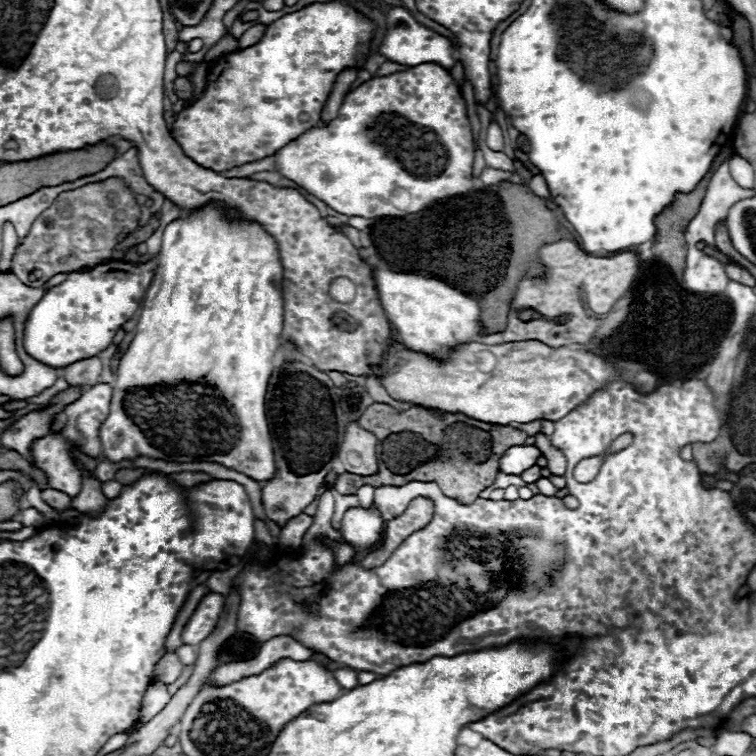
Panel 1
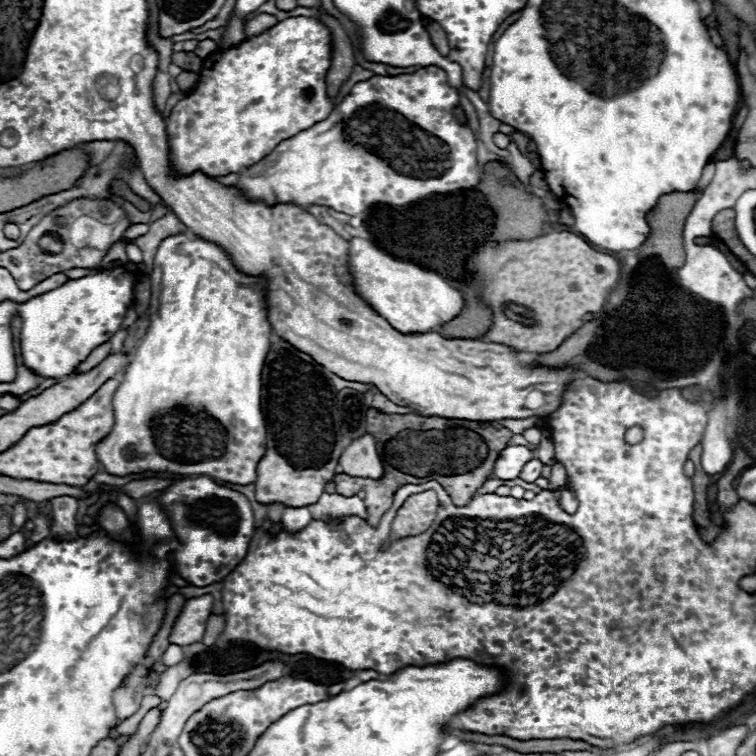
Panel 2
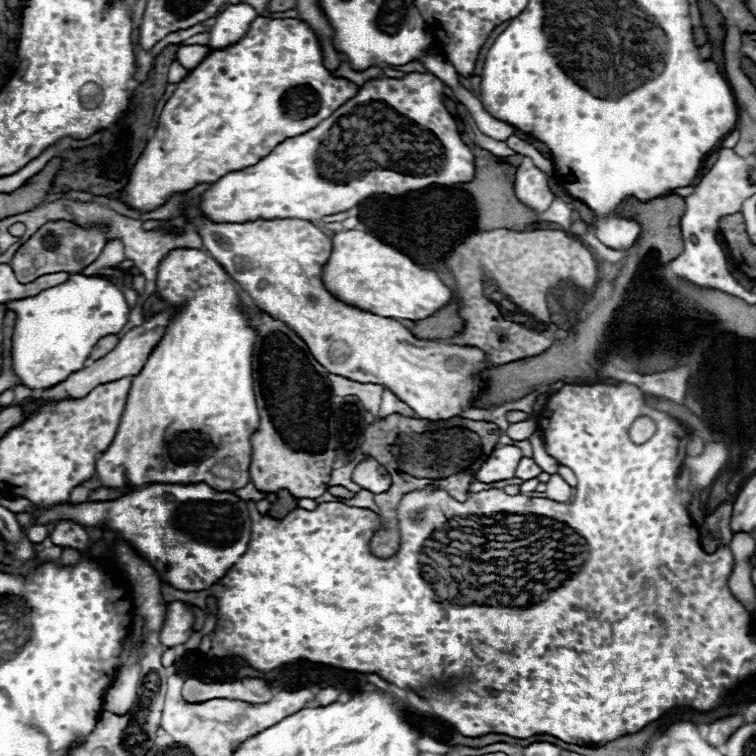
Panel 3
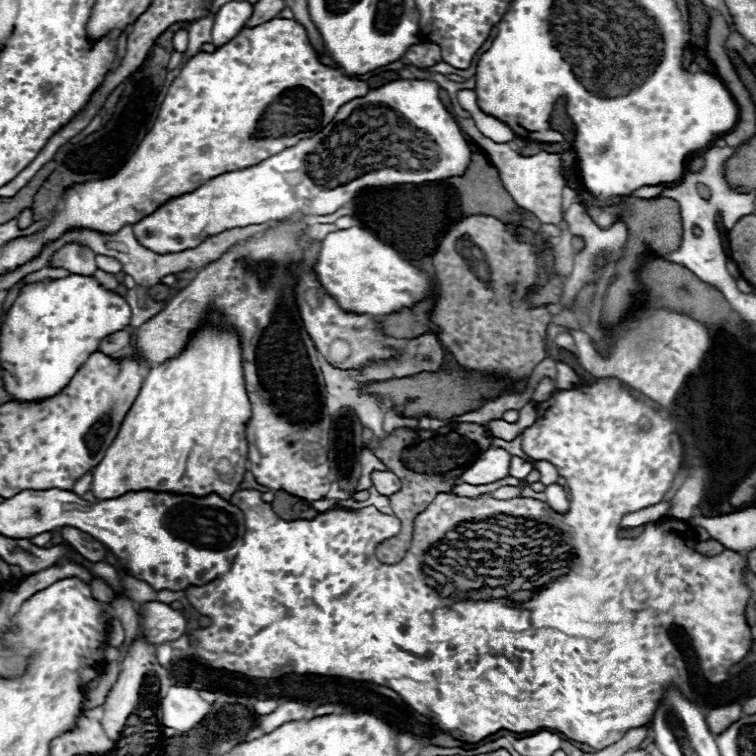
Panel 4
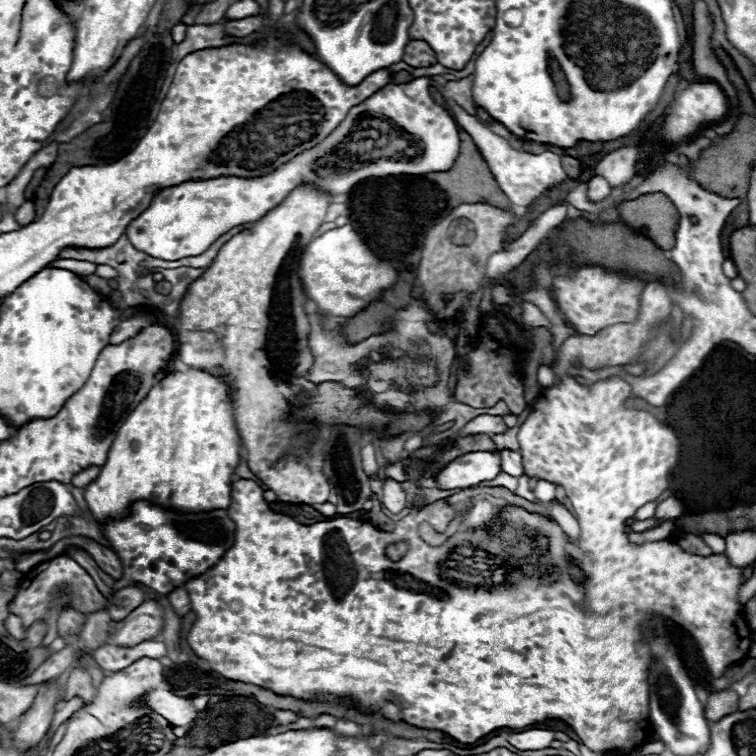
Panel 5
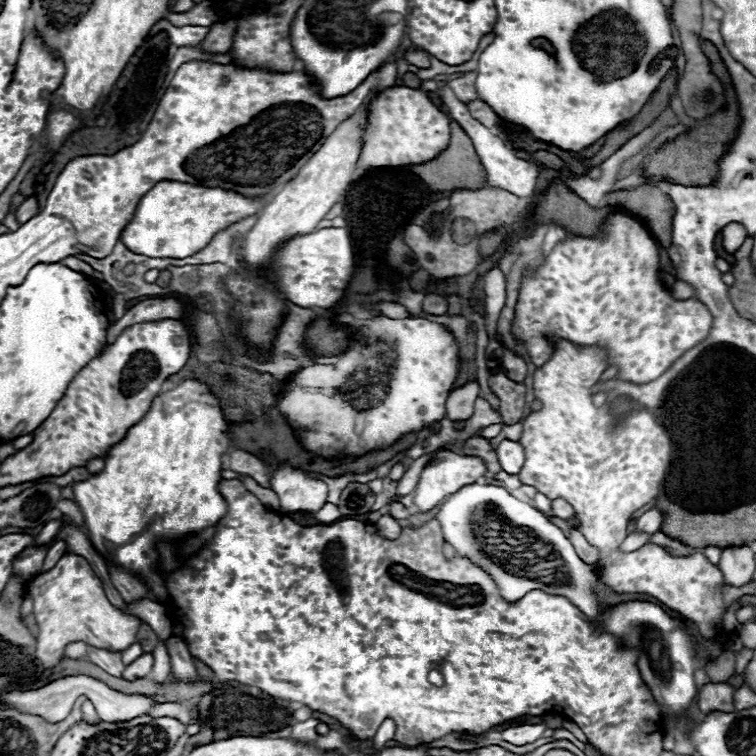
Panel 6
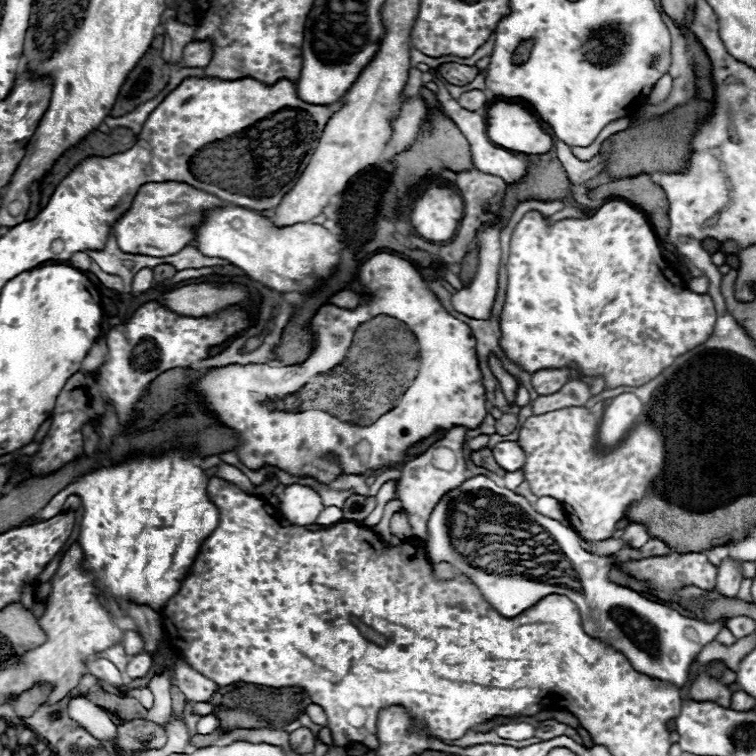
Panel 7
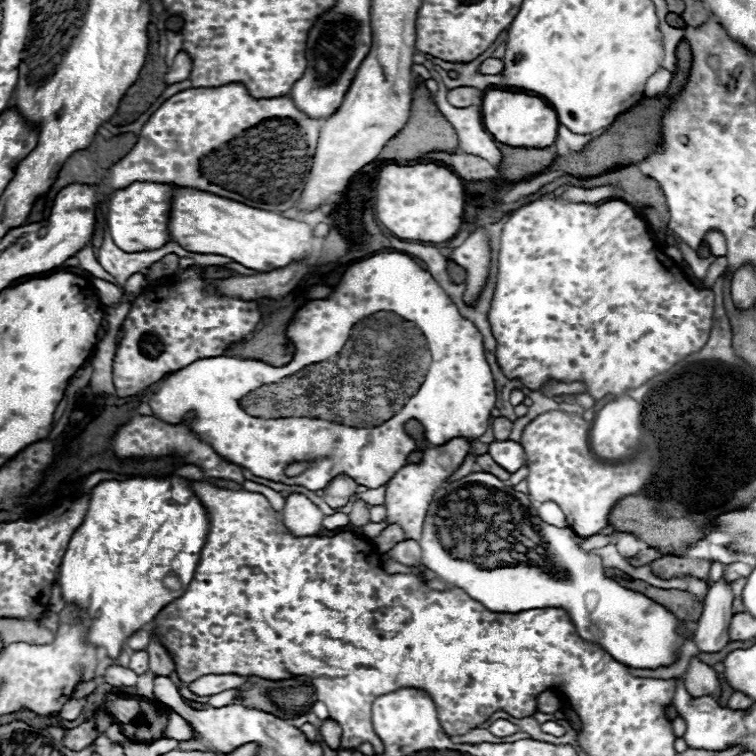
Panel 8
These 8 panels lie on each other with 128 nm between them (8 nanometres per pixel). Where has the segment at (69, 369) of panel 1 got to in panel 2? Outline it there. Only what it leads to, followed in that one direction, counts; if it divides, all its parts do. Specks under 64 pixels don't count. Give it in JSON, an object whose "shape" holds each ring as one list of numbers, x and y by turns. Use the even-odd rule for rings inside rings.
{"shape":[[106,342,106,344,102,344,102,346,98,346,96,350,92,350,92,352,90,352,90,356,88,356,84,362,80,362,80,364,78,364,78,368,74,370,74,374,88,372,90,368,98,366,98,364,108,356,108,354,110,354,110,342]]}

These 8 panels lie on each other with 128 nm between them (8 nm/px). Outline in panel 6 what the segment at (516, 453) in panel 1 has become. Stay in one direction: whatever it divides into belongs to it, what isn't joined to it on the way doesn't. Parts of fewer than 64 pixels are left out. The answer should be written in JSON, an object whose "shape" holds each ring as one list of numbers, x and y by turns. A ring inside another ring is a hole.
{"shape":[[438,452,434,460,422,470,420,482,414,490,414,504,418,510,428,512,448,494,458,492,462,486,476,482,486,474,486,464,476,456,454,452]]}

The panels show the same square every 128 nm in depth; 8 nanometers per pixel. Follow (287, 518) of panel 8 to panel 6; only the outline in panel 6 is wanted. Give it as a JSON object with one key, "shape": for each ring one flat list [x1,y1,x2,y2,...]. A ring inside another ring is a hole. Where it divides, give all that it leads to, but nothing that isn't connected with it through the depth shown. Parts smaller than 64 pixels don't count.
{"shape":[[272,474,270,486,278,494,280,506,288,512,316,512,326,504,328,486,318,478,310,478,310,474]]}

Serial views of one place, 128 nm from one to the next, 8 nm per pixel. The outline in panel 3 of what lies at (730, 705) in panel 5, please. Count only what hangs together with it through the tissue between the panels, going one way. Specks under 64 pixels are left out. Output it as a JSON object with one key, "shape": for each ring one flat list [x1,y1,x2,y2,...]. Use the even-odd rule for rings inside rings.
{"shape":[[740,714,718,720,714,724,710,724,710,732,708,732,708,744,714,748,720,748,722,744,728,742,728,738,744,724,744,718]]}

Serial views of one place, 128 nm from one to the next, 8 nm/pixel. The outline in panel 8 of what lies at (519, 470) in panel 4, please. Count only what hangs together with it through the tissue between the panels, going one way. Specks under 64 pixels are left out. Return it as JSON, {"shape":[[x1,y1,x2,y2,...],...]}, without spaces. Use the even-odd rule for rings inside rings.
{"shape":[[512,440,492,442,488,452,494,458,494,462,498,466,506,468,506,472,510,472,510,474,514,474,516,470,520,470,526,464,526,452,520,442,512,442]]}

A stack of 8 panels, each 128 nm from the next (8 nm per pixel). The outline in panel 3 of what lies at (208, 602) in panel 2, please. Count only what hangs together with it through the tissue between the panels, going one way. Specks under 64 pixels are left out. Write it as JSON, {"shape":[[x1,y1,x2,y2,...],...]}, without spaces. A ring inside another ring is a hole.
{"shape":[[172,602,166,612,166,620,160,632,160,640,166,648,178,646,188,642,192,636,192,626,194,626,194,612,188,608,184,602]]}

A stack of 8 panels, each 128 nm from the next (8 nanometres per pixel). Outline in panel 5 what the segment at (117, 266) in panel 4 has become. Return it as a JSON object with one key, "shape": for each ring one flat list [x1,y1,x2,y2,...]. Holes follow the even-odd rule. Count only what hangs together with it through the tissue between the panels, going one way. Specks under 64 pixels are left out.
{"shape":[[56,260,46,268,62,268,62,270,70,270,70,272,76,272,76,274,94,274,96,264,84,262,84,260]]}

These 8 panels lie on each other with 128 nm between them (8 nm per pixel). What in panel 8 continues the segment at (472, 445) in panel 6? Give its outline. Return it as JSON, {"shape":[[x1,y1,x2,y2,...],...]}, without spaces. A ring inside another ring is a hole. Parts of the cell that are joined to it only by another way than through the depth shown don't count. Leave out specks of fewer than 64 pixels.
{"shape":[[482,454,482,456,478,456,478,458,476,458,476,464,478,464,484,472,490,472,490,474,498,476,502,482,510,478,510,474,508,474,502,466,498,466,498,464,492,460,492,456,490,456,490,454]]}

